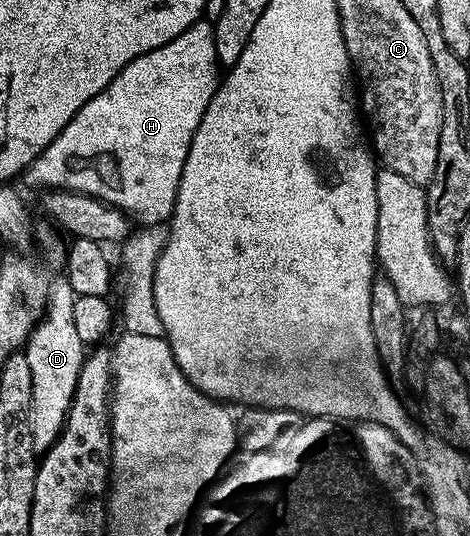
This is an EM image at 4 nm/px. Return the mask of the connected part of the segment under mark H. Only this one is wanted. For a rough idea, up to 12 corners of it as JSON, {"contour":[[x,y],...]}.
{"contour":[[213,26],[133,59],[26,168],[165,224]]}

